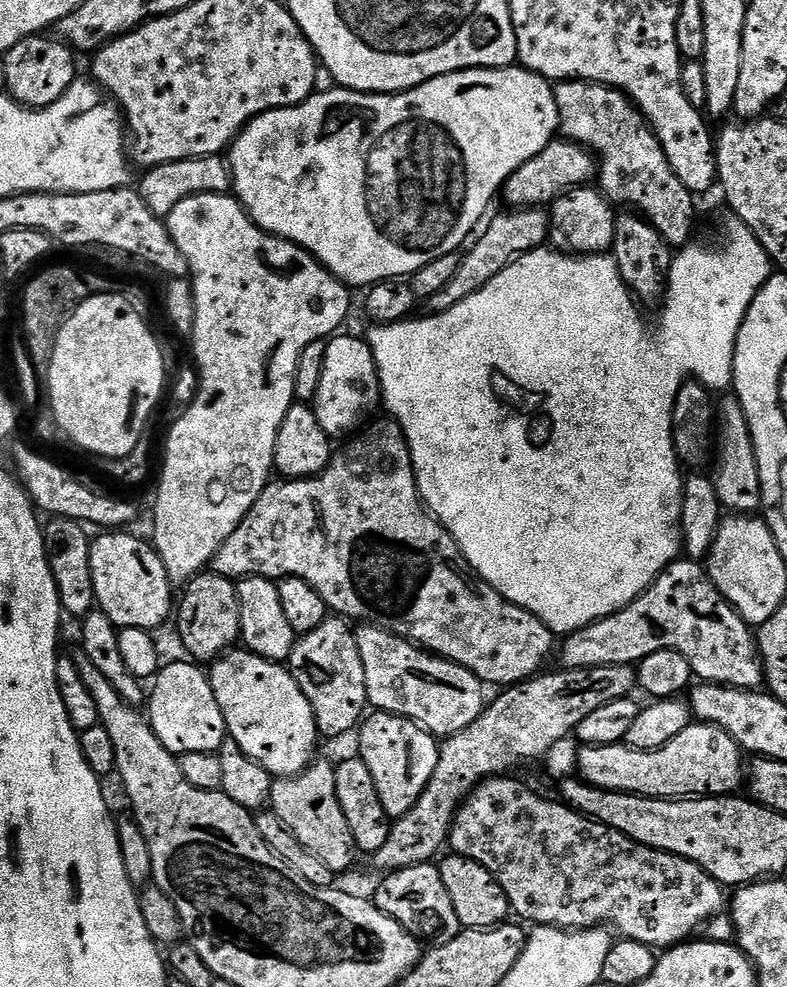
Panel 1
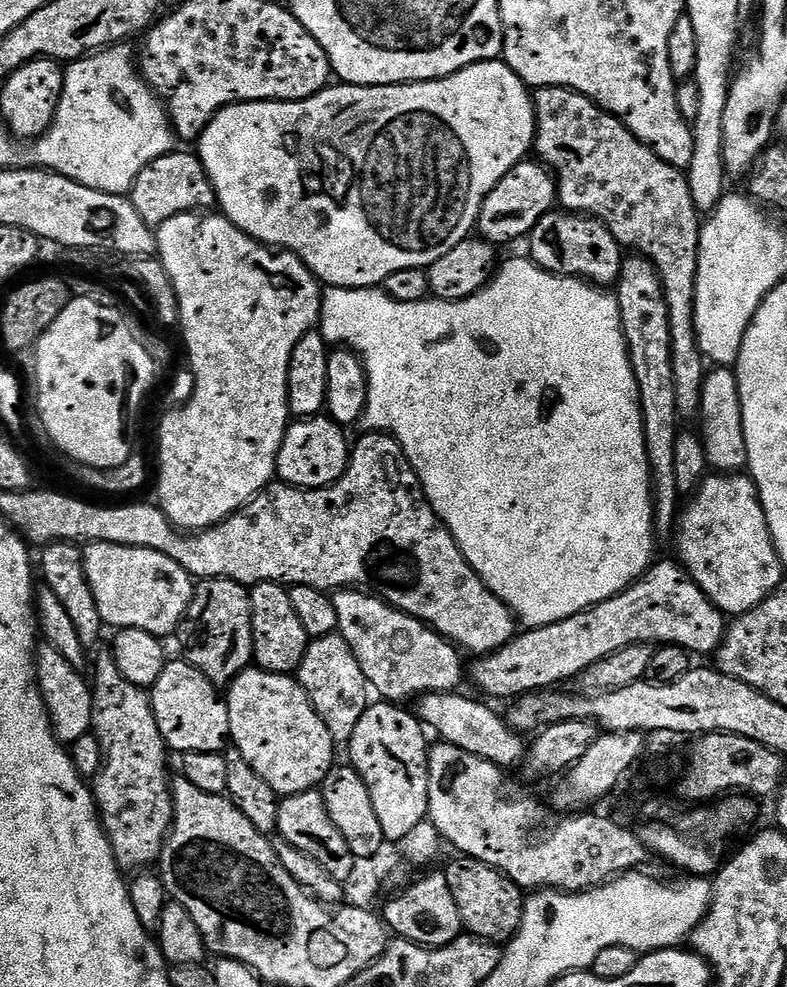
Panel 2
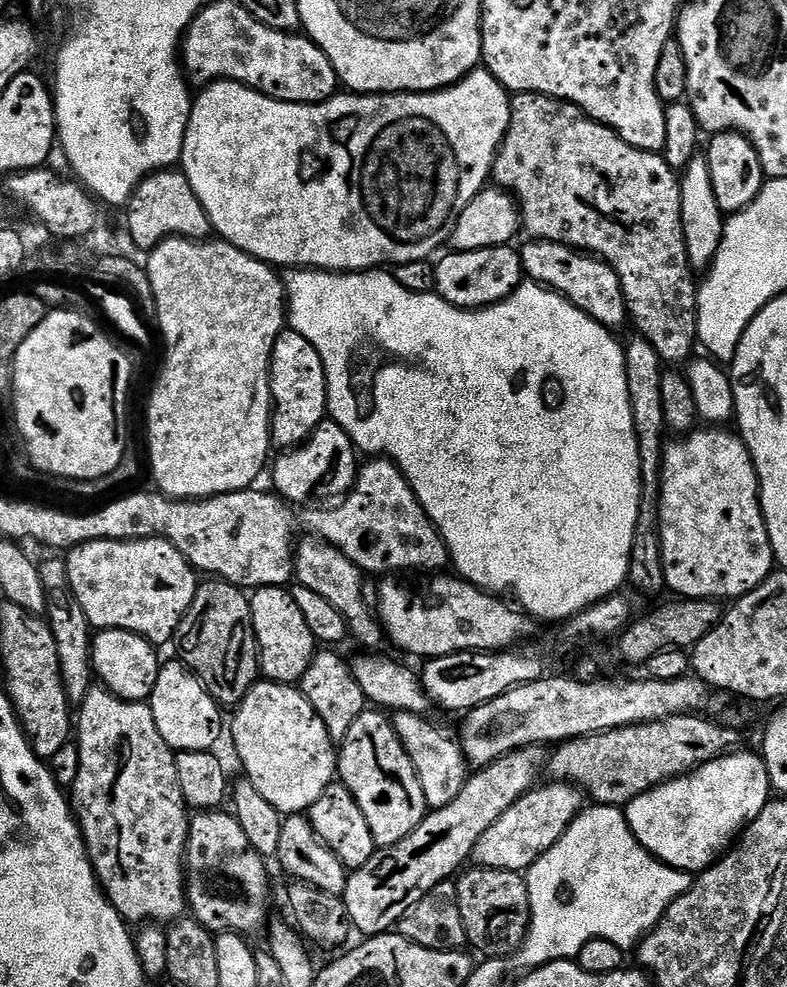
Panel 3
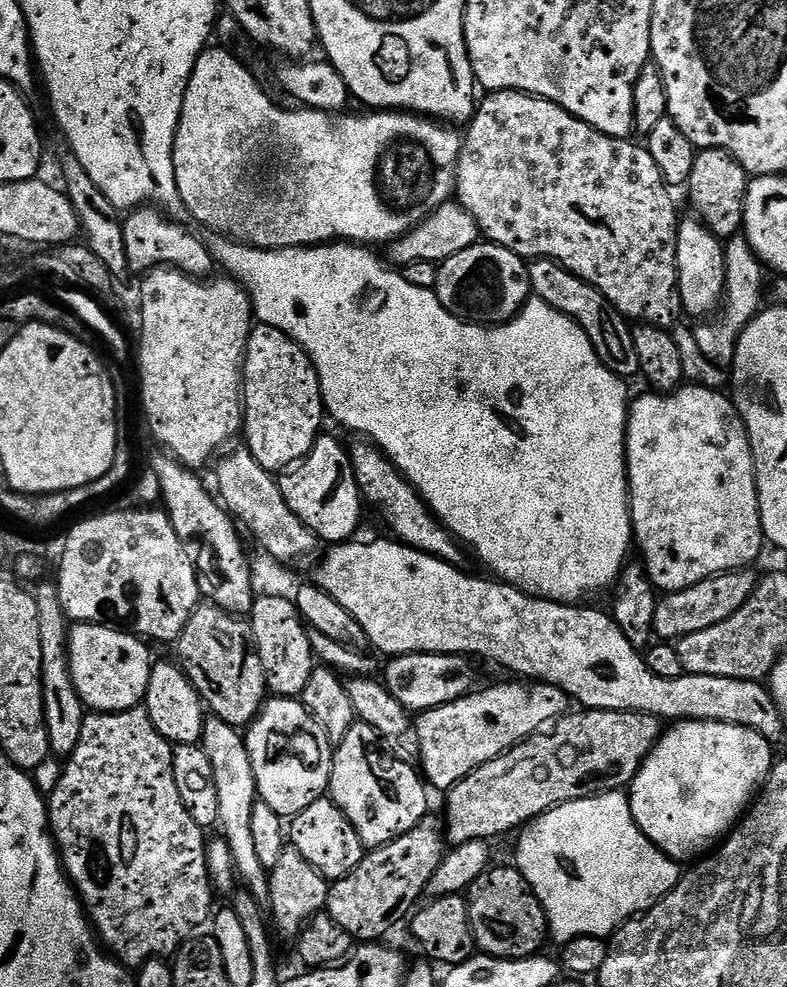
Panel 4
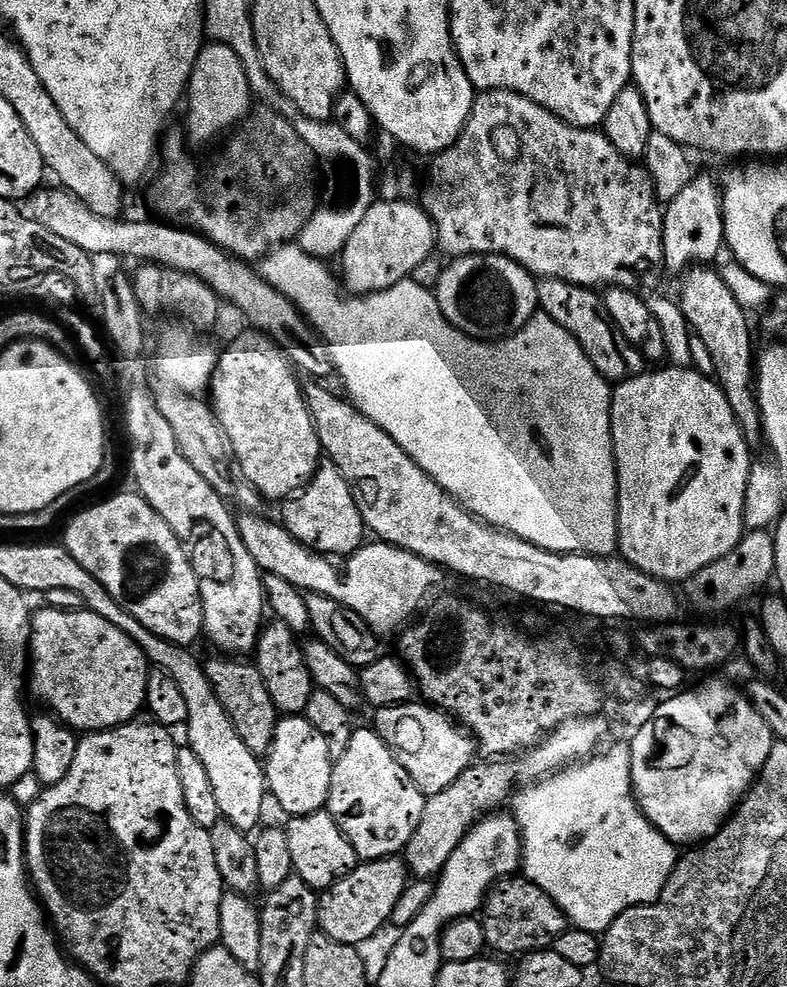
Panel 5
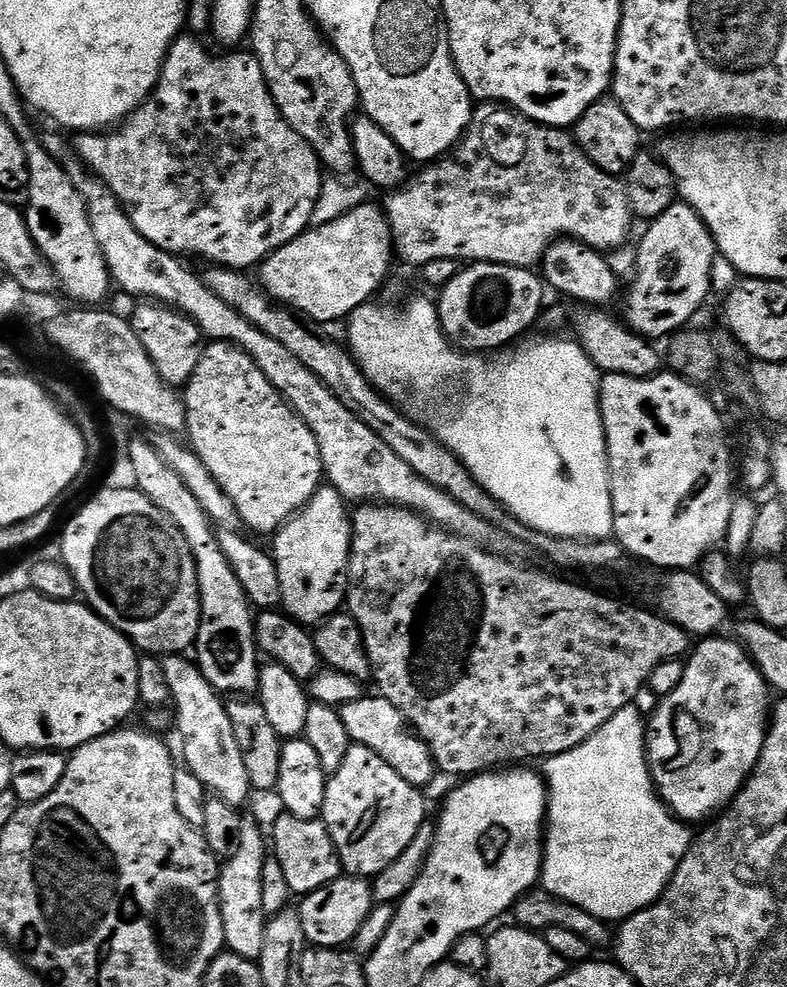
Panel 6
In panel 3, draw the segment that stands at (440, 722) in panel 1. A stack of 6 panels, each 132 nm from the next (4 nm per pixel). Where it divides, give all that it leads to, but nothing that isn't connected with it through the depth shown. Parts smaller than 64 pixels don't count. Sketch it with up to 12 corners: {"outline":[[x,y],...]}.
{"outline":[[319,538],[294,548],[295,583],[322,594],[368,647],[386,633],[365,573]]}

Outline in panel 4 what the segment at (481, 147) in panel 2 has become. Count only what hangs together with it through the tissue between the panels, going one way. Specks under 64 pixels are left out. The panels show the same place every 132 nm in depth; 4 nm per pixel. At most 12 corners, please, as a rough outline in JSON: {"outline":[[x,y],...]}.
{"outline":[[194,62],[187,215],[251,248],[399,240],[453,199],[461,133],[287,112]]}

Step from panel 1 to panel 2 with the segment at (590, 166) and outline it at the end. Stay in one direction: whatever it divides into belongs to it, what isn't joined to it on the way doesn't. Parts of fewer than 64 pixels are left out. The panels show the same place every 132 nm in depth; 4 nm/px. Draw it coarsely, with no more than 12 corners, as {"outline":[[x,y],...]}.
{"outline":[[539,162],[514,165],[482,202],[479,239],[523,241],[558,193]]}

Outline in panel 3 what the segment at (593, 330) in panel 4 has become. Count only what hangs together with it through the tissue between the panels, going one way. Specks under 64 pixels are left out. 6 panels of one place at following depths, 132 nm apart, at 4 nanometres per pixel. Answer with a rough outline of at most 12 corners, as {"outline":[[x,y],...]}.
{"outline":[[569,244],[519,245],[525,277],[609,330],[629,323],[618,274]]}

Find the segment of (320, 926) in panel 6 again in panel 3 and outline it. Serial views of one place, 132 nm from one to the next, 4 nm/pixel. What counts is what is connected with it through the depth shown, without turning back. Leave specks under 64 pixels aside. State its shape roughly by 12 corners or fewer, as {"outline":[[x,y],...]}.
{"outline":[[545,745],[473,771],[454,802],[348,877],[364,938],[393,931],[541,779]]}

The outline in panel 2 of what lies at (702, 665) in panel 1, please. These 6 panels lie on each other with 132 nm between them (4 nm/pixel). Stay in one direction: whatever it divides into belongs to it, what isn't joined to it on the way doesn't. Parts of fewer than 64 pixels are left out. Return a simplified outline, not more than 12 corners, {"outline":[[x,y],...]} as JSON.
{"outline":[[675,559],[473,659],[496,700],[635,644],[715,653],[726,617]]}

